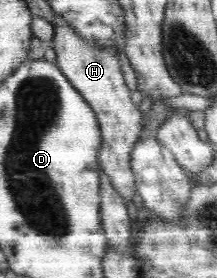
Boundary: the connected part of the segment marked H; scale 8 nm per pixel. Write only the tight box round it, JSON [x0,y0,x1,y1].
[51,16,145,204]

